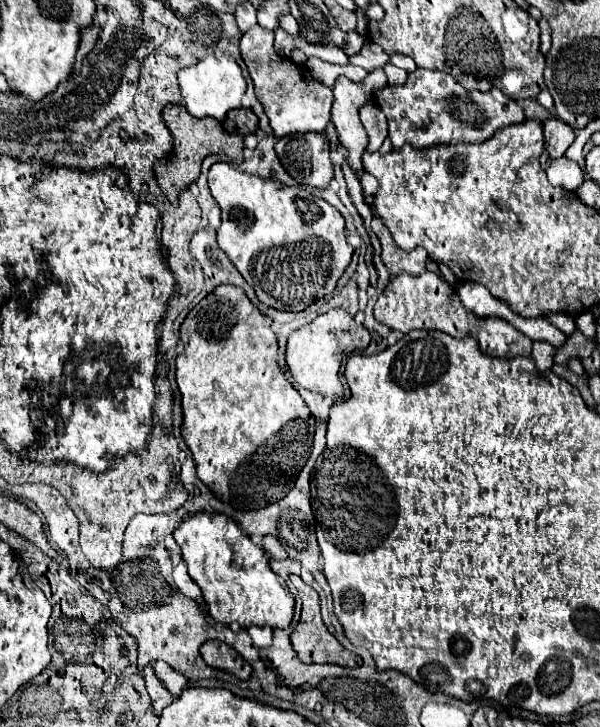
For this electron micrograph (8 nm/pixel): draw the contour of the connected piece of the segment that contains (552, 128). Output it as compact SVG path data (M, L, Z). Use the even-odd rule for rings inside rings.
M559 118L543 120L543 136L545 136L545 150L549 152L551 158L561 158L575 140L575 132Z

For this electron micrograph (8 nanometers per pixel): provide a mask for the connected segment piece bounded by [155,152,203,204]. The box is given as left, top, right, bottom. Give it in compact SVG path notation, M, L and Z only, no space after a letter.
M173 152L155 162L155 178L171 204L177 204L179 192L187 190L199 178L203 160L173 160Z

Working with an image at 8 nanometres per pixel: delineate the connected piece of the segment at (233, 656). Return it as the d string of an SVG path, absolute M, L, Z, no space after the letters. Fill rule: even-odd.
M207 640L201 646L201 656L209 666L231 672L241 680L247 680L253 672L253 668L237 654L235 648L231 648L225 642L219 642L219 640Z

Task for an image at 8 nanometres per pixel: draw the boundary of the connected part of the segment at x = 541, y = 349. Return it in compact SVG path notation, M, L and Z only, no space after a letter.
M535 342L533 344L533 360L537 364L537 368L543 372L543 370L549 370L553 366L553 354L555 354L555 348L547 342Z

